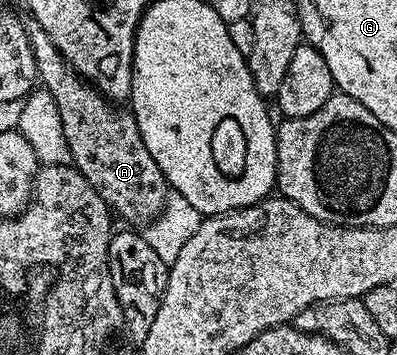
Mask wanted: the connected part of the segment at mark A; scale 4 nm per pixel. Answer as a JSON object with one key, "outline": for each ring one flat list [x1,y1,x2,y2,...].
{"outline":[[26,22,25,32,31,41,31,53,35,57,40,86,47,93,51,93,51,98,59,109,59,121,63,123,63,137,67,137,67,149,73,158,72,166,76,167,77,172,93,186,95,193,103,197,110,212,118,220,126,219,129,222,126,224,129,225,148,225,165,208,165,199,171,193,171,188,165,182,159,165,155,165,155,157,151,157,151,153,147,153,147,145,143,145,143,137,139,133,139,125,132,110,125,108,124,111,121,108,124,106,114,105,92,83,82,79,61,56,59,49,55,49,55,41,51,41,47,33,43,33,38,23]]}

